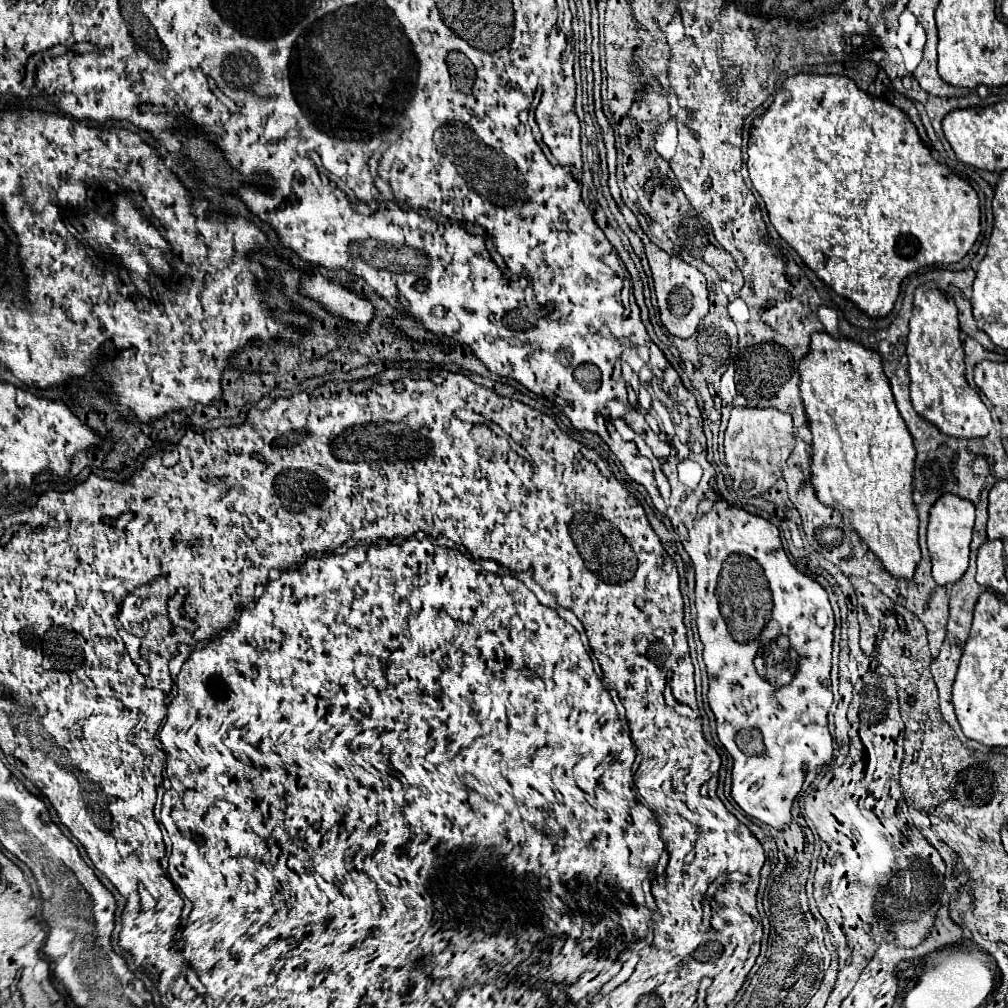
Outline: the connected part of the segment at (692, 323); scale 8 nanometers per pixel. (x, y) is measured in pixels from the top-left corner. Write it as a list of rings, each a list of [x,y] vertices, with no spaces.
[[[606,147],[606,151],[608,151],[608,155],[606,155],[606,157],[608,157],[608,189],[610,189],[610,193],[612,193],[614,203],[618,205],[620,213],[624,215],[624,221],[628,223],[628,227],[630,227],[630,229],[642,239],[642,243],[644,243],[646,259],[648,259],[648,263],[650,263],[650,271],[652,271],[652,279],[654,279],[654,291],[656,291],[656,299],[658,299],[660,321],[662,321],[662,325],[664,325],[674,337],[686,339],[686,337],[694,335],[698,323],[708,315],[710,303],[708,303],[706,279],[704,279],[704,275],[702,275],[698,269],[690,267],[688,263],[684,263],[684,261],[678,259],[678,257],[666,255],[662,249],[658,249],[658,247],[646,237],[646,233],[640,229],[638,219],[634,217],[634,213],[632,213],[632,211],[624,205],[624,201],[620,199],[620,187],[618,187],[618,183],[616,183],[616,147],[614,147],[614,149],[608,149],[608,147]]]

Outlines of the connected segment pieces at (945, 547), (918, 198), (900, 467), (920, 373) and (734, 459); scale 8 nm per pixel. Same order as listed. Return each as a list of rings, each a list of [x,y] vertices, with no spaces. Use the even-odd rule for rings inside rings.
[[[944,495],[938,499],[930,509],[928,519],[928,551],[932,561],[932,577],[936,585],[944,587],[948,583],[956,583],[964,571],[968,569],[968,553],[970,553],[970,539],[974,527],[974,505],[958,495]]]
[[[798,73],[788,77],[780,91],[774,97],[774,103],[754,119],[750,127],[750,139],[748,139],[748,175],[752,181],[752,187],[762,197],[770,223],[778,231],[778,235],[802,257],[802,261],[822,279],[826,285],[830,285],[838,295],[852,301],[864,315],[868,317],[886,317],[894,309],[894,301],[898,297],[898,289],[904,277],[914,273],[920,267],[934,265],[934,263],[958,263],[974,245],[974,241],[980,235],[980,205],[976,191],[950,173],[944,165],[932,159],[930,151],[922,143],[922,139],[916,133],[916,127],[912,121],[894,105],[870,97],[864,91],[856,87],[856,83],[842,75],[818,75],[818,73]]]
[[[814,333],[812,335],[812,343],[810,343],[810,355],[800,361],[800,395],[802,395],[804,407],[806,407],[810,431],[814,435],[814,441],[812,441],[812,449],[814,449],[814,455],[812,455],[812,483],[814,483],[814,489],[816,489],[818,499],[824,505],[832,507],[834,511],[838,511],[838,513],[842,513],[842,515],[846,515],[850,519],[850,523],[856,529],[856,533],[868,543],[870,551],[882,561],[884,569],[888,569],[894,577],[906,577],[906,579],[910,579],[914,575],[916,563],[920,561],[918,513],[916,513],[916,507],[912,503],[912,489],[910,489],[910,483],[912,483],[912,467],[914,467],[916,451],[912,447],[912,439],[908,435],[908,429],[904,427],[904,419],[900,417],[900,413],[898,413],[898,409],[894,405],[892,391],[888,387],[888,379],[884,375],[880,355],[876,351],[870,351],[870,349],[862,347],[856,341],[850,341],[850,339],[834,339],[828,333]]]
[[[924,283],[914,291],[914,311],[906,343],[910,399],[914,411],[950,437],[986,437],[992,429],[988,407],[964,377],[964,349],[960,343],[958,309],[936,283]]]
[[[736,407],[732,409],[726,439],[724,439],[724,453],[726,465],[734,473],[734,491],[740,497],[756,497],[770,489],[778,477],[782,475],[782,465],[792,453],[796,443],[792,415],[784,411],[776,411],[774,407],[758,409],[758,407]]]

